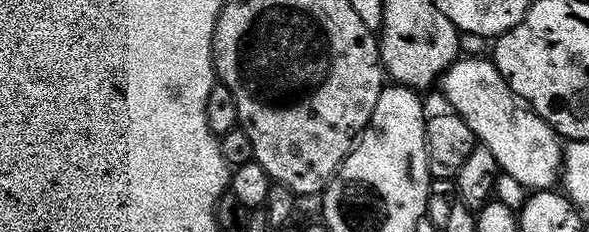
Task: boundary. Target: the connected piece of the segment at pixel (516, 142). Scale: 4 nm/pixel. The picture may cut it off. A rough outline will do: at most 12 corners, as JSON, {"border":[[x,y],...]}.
{"border":[[470,55],[443,96],[529,190],[556,187],[564,145],[513,94],[495,63]]}

